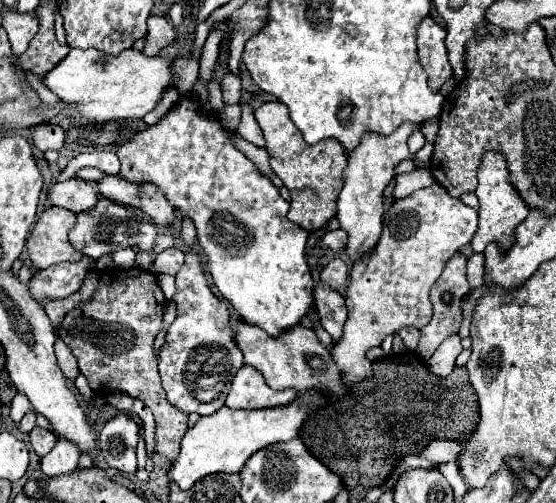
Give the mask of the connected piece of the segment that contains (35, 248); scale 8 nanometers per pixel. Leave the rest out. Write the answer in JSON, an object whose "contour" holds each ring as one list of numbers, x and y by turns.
{"contour":[[59,206,45,208,27,238,27,256,31,264,47,268,55,262,81,258,81,252,75,252,67,240,67,232,73,224,73,212]]}

